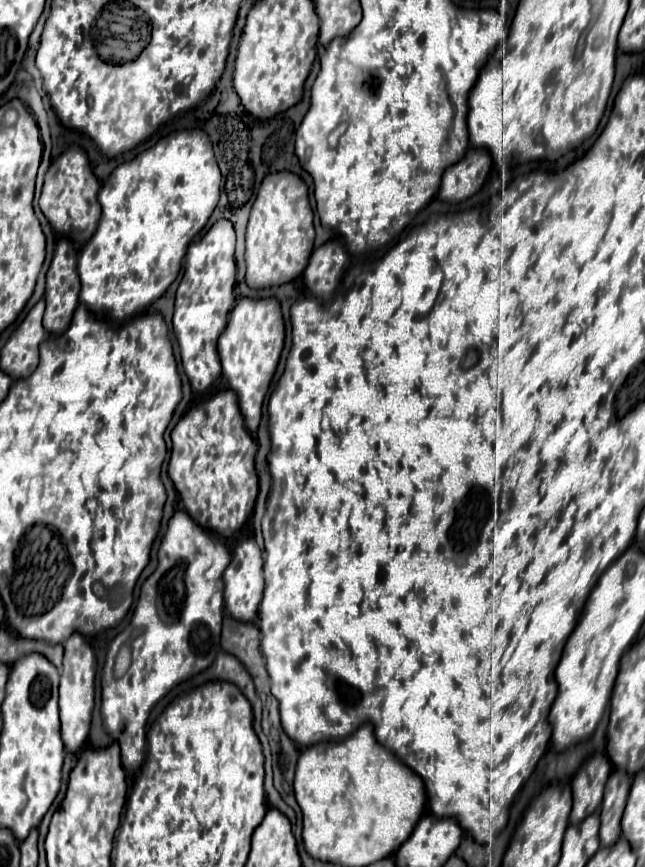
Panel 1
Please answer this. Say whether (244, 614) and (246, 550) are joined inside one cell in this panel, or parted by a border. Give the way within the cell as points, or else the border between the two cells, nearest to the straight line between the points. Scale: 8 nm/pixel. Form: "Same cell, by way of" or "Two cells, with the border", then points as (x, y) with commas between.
Same cell, by way of (249, 609), (254, 565)

